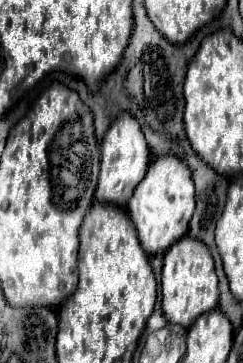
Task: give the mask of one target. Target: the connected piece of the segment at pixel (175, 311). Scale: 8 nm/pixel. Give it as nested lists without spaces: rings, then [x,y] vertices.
[[[184,236],[164,256],[162,312],[166,322],[174,322],[174,324],[182,324],[184,328],[190,328],[200,314],[210,312],[218,306],[218,294],[220,294],[218,276],[214,270],[214,260],[210,256],[210,250],[206,248],[204,242]]]

